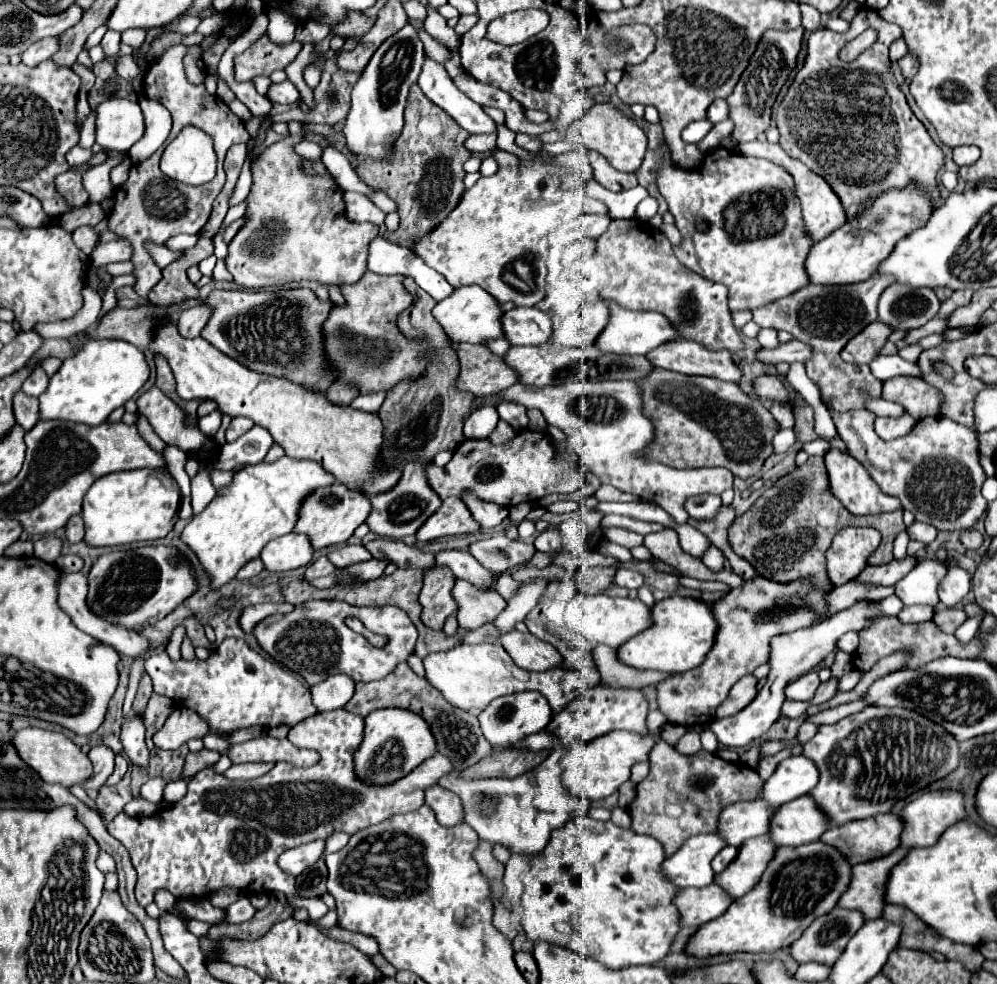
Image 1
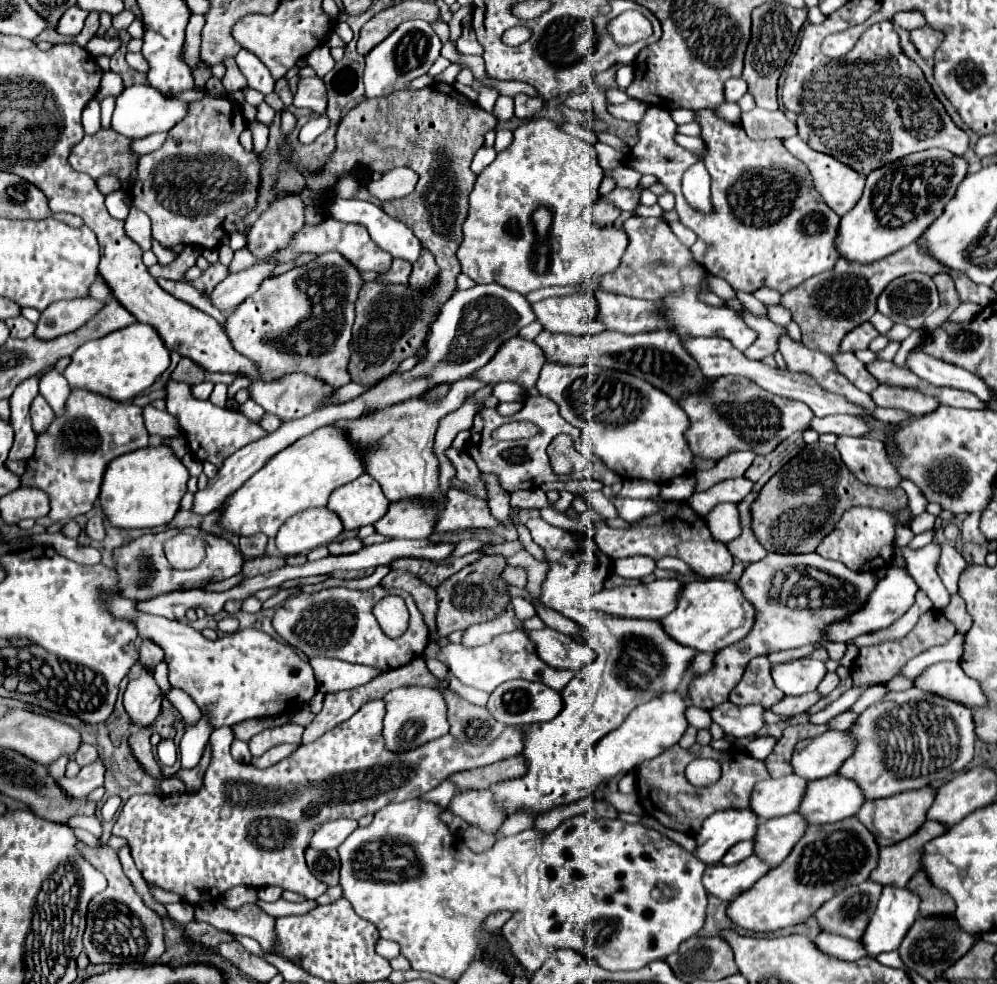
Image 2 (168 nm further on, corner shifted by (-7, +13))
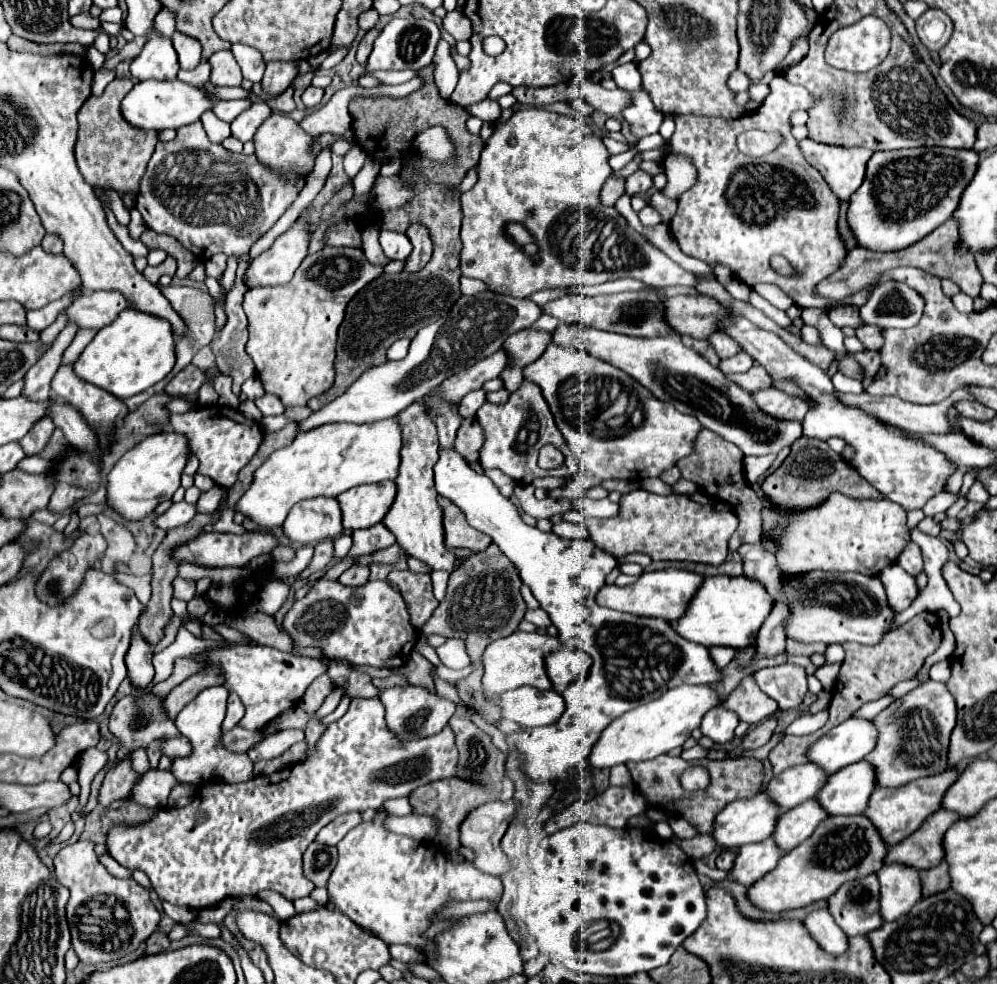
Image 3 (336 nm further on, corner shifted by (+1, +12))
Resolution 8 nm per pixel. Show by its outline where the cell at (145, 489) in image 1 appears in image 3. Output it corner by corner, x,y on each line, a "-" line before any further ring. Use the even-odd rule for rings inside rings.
164,431
164,433
146,437
142,443
134,445
130,451
126,451
118,459
118,463
110,469
110,473
106,475
106,503
108,503
108,507
112,507
126,521
142,521
144,517
152,515
154,509
162,501
172,499
174,491
180,487
180,475
186,465
186,455
188,455
188,443
182,435
176,435
174,431

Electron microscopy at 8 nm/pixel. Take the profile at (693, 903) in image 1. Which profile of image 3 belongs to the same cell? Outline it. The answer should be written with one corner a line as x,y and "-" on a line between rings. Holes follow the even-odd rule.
772,837
766,841
760,841
760,843
744,845
744,847
740,847
734,867
730,869
730,875
736,883
750,887
760,877
770,873
778,865
782,855
784,855
784,851
780,851
776,847

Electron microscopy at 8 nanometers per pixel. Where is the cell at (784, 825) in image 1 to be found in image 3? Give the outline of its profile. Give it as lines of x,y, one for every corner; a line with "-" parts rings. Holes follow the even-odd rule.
852,763
834,775
816,793
816,801
828,815
860,815
874,791
874,769
870,763

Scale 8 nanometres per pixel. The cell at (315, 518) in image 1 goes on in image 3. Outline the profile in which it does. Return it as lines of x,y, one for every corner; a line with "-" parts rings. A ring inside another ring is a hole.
392,481
358,485
340,493
336,499
342,509
344,529
356,531
380,523
388,507
394,503
394,495
396,485

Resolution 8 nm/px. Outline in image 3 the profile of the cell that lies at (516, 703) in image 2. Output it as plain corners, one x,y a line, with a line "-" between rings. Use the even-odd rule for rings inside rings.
516,687
512,691
506,691
504,695
500,695
498,705
502,709
502,715
506,719
512,719
520,727
542,727
542,725
550,725
564,711
564,699
562,699
562,695
558,691
554,691
554,689
540,691
536,687

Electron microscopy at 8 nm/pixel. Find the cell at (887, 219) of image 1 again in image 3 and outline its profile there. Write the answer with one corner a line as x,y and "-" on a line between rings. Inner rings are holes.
920,147
920,149
898,149
898,151
878,151
866,163
866,177
860,189
850,199
848,205
848,225
860,247
870,251
900,251
916,241
924,239
936,227
946,223
954,209
958,207
964,187
974,177
978,163
978,153
972,149
946,149
946,147

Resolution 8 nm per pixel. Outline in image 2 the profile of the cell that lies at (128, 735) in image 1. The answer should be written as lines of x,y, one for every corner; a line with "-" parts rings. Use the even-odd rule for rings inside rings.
142,668
140,676
128,682
128,688
124,692
124,706
138,726
148,726
148,722
154,722
160,714
162,704
162,692
154,680
154,672

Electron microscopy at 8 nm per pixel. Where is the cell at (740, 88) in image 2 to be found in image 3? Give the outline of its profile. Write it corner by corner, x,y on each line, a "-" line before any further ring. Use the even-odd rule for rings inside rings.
738,69
728,77
728,89
730,89
732,93
746,91
746,89
748,89
748,85
750,85
750,79
748,79
742,71
738,71

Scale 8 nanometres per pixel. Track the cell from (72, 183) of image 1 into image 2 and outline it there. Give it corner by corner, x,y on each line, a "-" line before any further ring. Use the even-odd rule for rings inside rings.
102,128
92,136
84,136
70,154
70,166
78,172
86,172
88,176
92,176
94,180
98,180
104,174
112,174
120,180
124,190
130,190
132,184
136,182
136,168
138,168
138,154
132,152
132,138
126,138
118,132
114,132
112,128

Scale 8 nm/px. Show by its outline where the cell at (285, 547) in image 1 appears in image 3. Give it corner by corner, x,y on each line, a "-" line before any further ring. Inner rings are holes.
316,497
296,503
290,509
282,531
290,539
292,547
302,547
340,535
340,521
342,513
338,501
330,497

